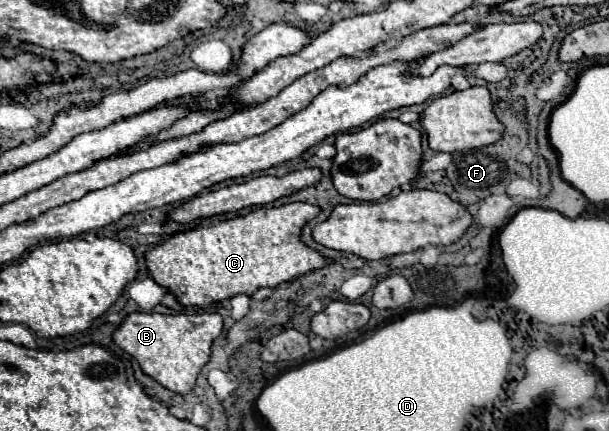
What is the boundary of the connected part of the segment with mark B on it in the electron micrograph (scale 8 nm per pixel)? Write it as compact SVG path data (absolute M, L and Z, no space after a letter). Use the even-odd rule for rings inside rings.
M147 311L129 313L123 323L113 333L115 345L125 353L135 357L141 371L155 379L159 385L187 395L195 387L199 369L209 361L211 343L219 337L223 329L223 319L219 313L197 313L197 315L159 315Z

